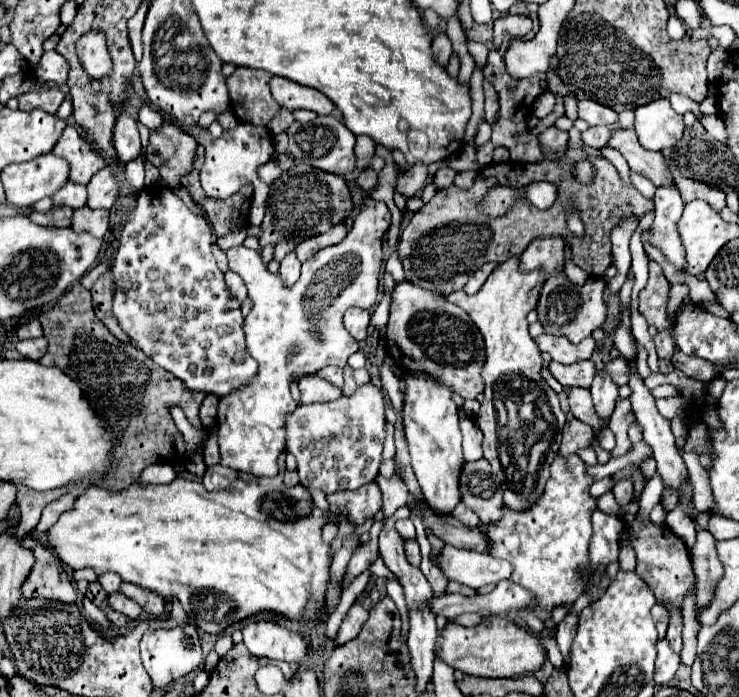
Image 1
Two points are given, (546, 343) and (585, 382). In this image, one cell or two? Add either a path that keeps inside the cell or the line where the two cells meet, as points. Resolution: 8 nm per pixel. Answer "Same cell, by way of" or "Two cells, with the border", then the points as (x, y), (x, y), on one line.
Two cells, with the border (553, 361), (569, 365), (576, 364), (577, 362), (582, 362), (585, 360), (590, 360)

